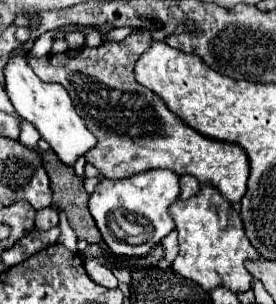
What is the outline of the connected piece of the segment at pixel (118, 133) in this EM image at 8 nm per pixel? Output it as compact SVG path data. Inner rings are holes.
M135 29L121 43L103 43L93 49L69 49L41 59L29 55L29 65L43 81L61 83L67 89L77 113L97 137L97 145L87 151L85 159L95 165L103 177L123 179L147 169L171 169L177 175L193 175L199 183L209 181L219 187L227 201L239 203L247 191L247 153L235 143L217 141L187 127L173 111L169 111L159 95L139 85L133 77L133 65L151 41L151 33Z

